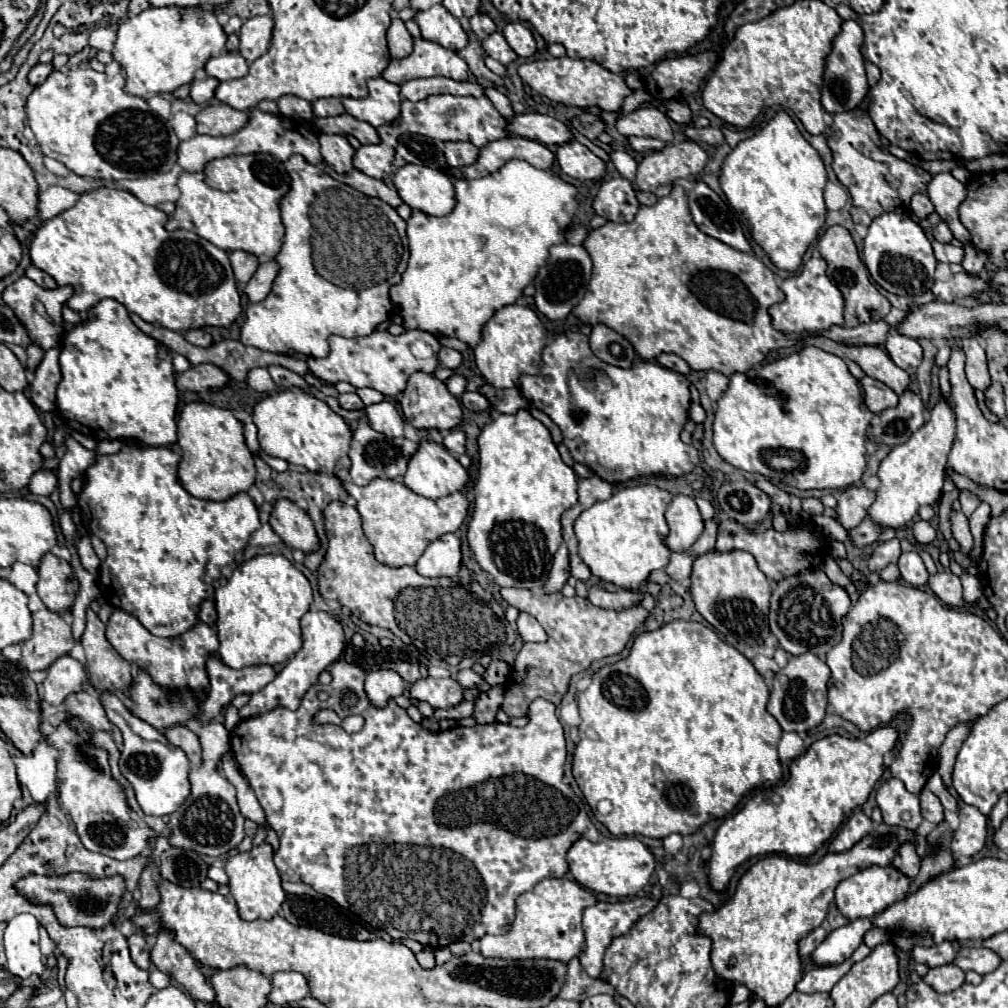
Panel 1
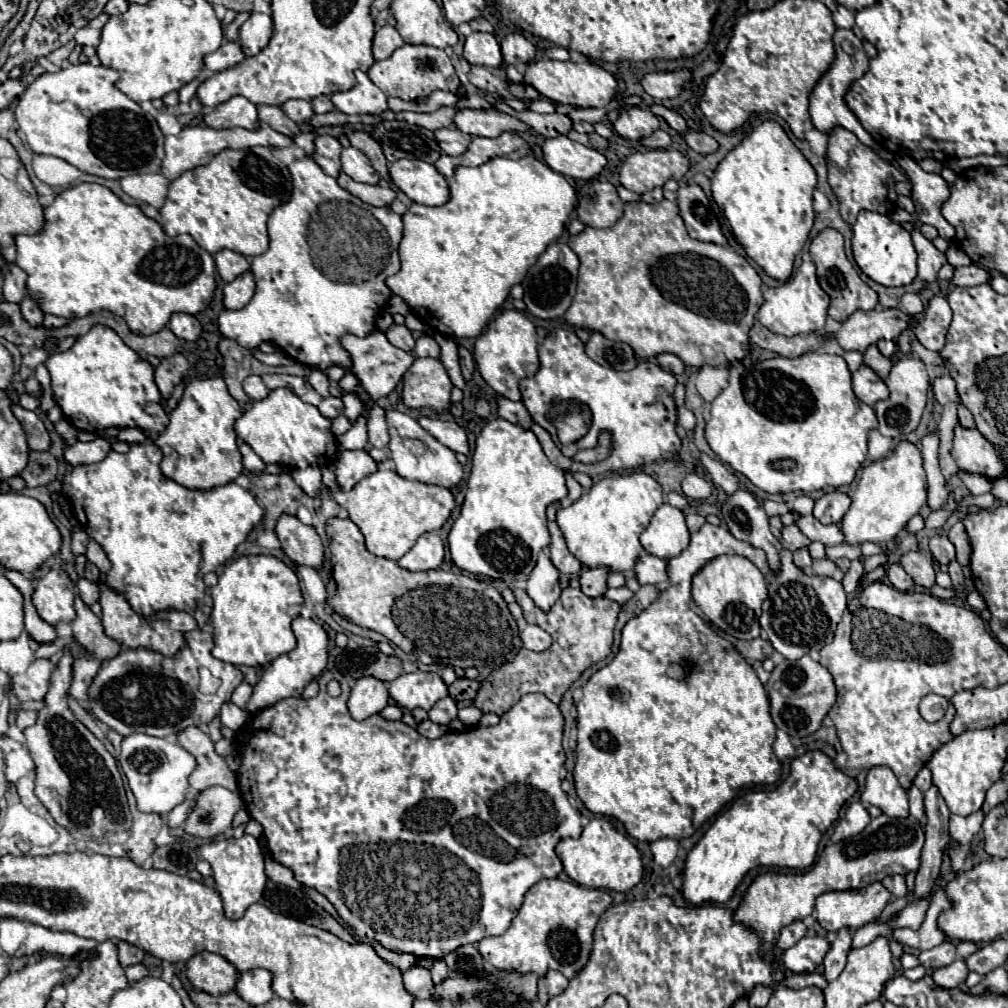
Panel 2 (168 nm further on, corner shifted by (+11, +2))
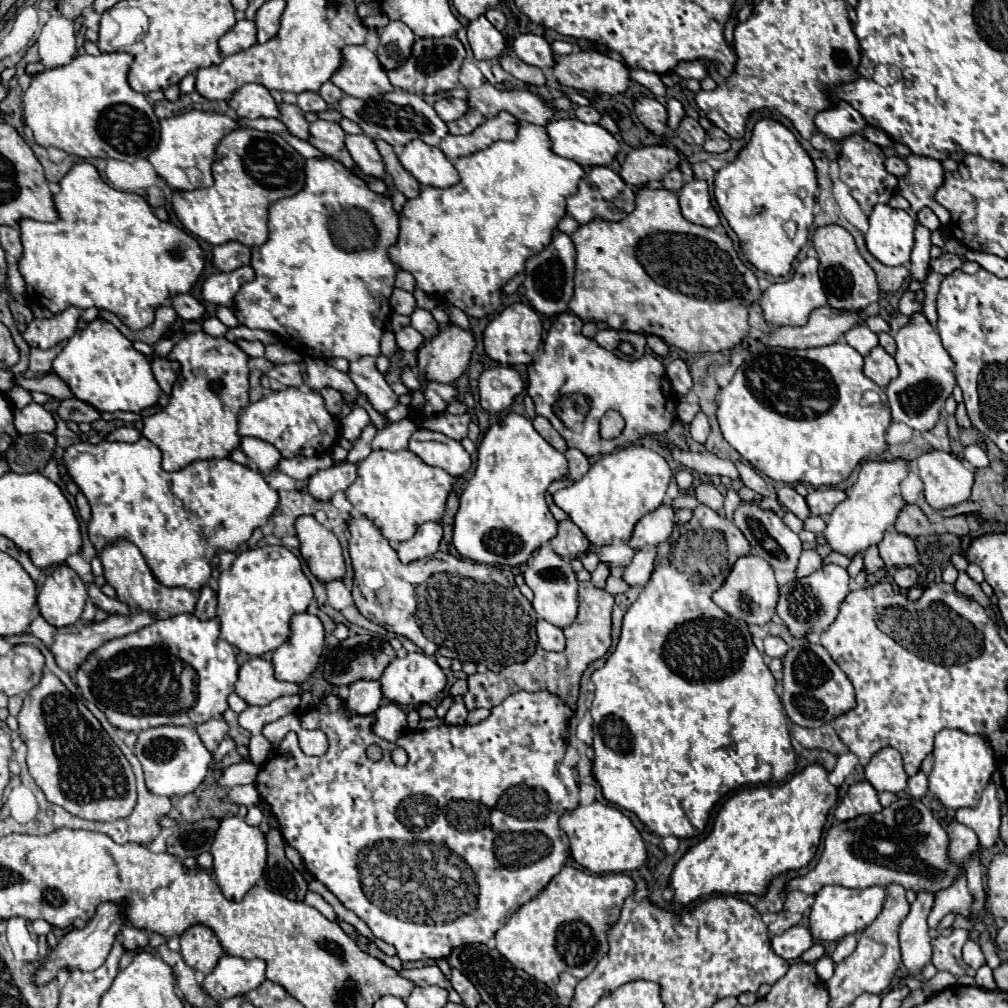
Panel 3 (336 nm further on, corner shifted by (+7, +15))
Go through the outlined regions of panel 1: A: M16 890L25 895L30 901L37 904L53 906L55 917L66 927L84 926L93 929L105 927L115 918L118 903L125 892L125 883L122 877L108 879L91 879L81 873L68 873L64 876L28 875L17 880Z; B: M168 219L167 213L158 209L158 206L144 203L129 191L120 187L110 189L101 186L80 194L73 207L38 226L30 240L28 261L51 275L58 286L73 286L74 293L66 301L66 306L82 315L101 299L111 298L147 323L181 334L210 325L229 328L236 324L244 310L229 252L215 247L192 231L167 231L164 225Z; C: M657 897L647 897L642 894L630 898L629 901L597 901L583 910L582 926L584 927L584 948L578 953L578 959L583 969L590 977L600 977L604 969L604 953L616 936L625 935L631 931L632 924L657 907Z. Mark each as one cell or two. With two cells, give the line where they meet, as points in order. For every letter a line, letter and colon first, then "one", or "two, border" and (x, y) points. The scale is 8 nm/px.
A: one
B: one
C: one

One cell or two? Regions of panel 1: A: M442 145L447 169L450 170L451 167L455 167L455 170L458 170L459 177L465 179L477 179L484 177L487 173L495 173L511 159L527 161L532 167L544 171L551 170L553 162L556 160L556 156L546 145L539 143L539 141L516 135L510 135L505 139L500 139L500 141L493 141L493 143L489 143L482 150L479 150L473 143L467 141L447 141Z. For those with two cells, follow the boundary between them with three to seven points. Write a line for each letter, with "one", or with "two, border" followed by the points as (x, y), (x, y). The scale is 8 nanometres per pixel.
A: two, border (480, 150), (473, 162), (460, 166), (457, 169)

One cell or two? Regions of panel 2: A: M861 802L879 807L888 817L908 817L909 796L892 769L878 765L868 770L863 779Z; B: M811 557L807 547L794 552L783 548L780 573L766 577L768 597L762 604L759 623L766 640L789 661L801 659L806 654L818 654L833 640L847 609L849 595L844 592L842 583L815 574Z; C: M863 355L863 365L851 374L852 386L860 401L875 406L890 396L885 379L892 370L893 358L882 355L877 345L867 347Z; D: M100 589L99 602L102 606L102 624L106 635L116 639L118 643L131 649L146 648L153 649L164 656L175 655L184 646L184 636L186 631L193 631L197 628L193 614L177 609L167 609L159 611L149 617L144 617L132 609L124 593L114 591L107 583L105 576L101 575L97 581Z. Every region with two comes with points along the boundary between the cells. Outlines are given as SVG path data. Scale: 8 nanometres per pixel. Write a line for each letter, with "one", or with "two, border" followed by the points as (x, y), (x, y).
A: one
B: two, border (793, 552), (791, 560), (807, 574), (811, 576), (814, 574)
C: two, border (863, 365), (866, 364), (884, 379)
D: one

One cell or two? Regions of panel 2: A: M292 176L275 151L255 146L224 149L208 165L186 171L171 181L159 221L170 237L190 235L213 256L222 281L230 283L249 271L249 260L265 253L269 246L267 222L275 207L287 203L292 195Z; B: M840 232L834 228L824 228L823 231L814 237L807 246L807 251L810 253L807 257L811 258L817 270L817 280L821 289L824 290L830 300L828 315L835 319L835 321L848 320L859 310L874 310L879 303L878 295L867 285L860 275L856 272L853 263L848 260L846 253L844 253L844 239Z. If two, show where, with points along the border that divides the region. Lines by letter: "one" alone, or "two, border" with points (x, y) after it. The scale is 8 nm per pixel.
A: two, border (213, 256), (221, 248), (229, 248), (249, 259)
B: one

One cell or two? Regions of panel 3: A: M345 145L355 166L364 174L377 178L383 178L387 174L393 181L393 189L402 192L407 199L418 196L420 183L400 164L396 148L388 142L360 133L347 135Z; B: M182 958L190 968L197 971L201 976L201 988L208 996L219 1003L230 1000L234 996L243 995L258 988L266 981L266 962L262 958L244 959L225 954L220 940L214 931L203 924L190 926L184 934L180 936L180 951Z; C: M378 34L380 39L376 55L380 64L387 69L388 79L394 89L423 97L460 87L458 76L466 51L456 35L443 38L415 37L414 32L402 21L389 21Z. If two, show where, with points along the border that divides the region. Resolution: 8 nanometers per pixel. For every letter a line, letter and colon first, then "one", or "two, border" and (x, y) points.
A: two, border (374, 139), (375, 147), (382, 159), (386, 173)
B: two, border (225, 954), (211, 971), (201, 976)
C: two, border (415, 37), (407, 58), (400, 65), (387, 70)

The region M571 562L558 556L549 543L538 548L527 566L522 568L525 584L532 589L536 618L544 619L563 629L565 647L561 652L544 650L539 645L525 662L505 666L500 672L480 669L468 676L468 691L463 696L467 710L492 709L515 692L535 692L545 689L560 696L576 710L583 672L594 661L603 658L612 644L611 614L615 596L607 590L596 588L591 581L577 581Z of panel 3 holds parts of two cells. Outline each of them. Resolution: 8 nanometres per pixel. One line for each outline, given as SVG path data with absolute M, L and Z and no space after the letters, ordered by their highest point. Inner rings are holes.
M546 543L538 548L537 553L533 555L528 565L521 570L526 581L525 584L533 592L534 600L531 604L536 618L547 620L561 629L572 624L578 608L577 576L570 564L570 561L558 556L549 546L549 543Z
M577 581L577 585L577 615L572 624L563 629L566 642L561 652L544 650L536 645L534 653L525 662L505 666L500 672L480 669L469 675L468 691L463 696L467 710L492 709L515 692L535 692L541 689L560 696L573 711L576 710L583 672L594 661L603 658L612 644L611 614L615 606L615 596L605 589L596 588L591 581Z

